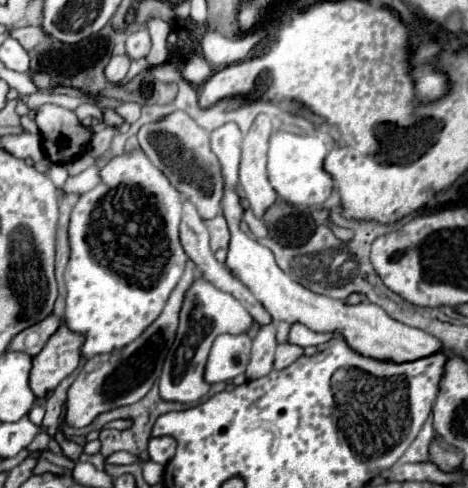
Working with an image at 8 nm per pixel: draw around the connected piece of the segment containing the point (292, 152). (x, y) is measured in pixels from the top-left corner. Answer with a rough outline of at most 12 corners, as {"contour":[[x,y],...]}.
{"contour":[[273,132],[267,172],[293,206],[333,190],[319,136]]}

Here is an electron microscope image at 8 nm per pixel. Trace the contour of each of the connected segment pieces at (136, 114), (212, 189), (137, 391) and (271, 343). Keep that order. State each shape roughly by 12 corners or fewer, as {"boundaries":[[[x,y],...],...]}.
{"boundaries":[[[121,104],[117,108],[129,124],[141,118],[139,104]],[[185,112],[145,124],[139,144],[201,218],[221,212],[211,134]],[[195,264],[137,340],[83,364],[65,424],[135,404],[161,374]],[[261,326],[245,376],[261,378],[273,370],[275,326]]]}

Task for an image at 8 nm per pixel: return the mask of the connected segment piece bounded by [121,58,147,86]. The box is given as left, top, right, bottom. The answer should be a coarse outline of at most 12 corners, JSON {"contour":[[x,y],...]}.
{"contour":[[145,58],[132,60],[129,74],[122,80],[121,86],[130,82],[147,67]]}

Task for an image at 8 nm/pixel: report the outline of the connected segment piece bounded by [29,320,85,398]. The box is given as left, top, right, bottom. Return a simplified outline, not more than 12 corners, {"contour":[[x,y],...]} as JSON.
{"contour":[[65,320],[33,356],[29,386],[53,392],[81,362],[85,336]]}

